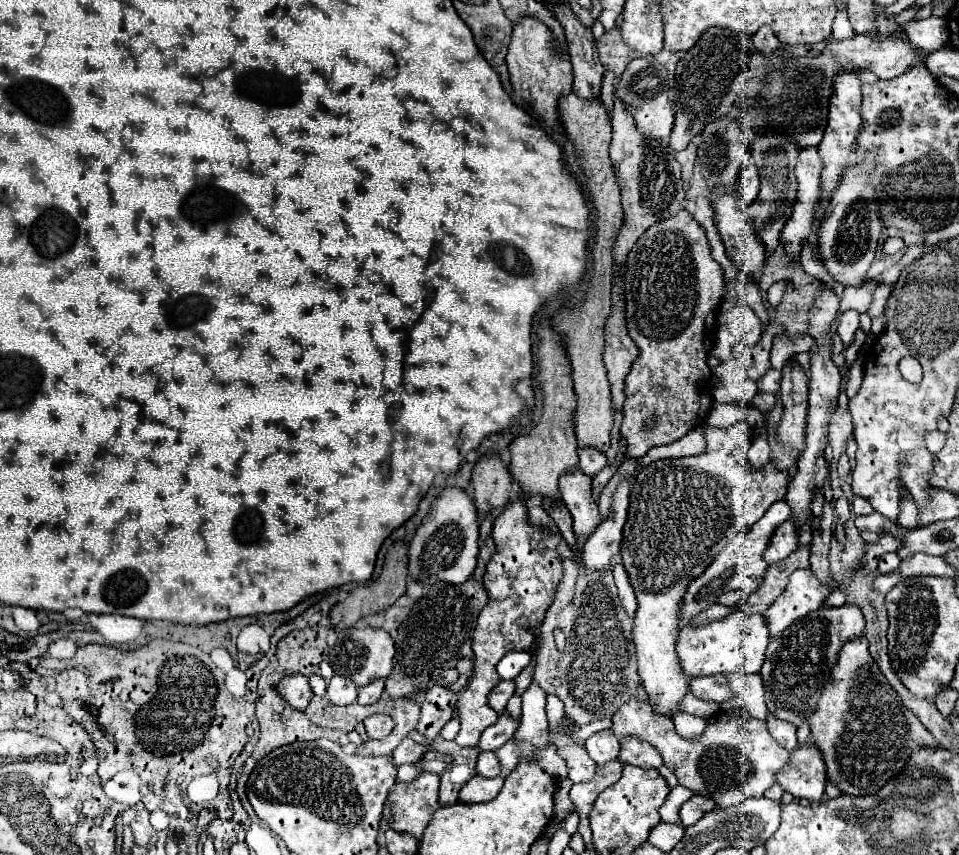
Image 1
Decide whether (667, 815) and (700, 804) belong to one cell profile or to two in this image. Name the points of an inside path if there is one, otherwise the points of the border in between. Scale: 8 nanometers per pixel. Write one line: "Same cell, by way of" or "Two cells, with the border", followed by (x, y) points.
Two cells, with the border (681, 822), (679, 818), (680, 809), (688, 799), (692, 798), (692, 795), (694, 793)

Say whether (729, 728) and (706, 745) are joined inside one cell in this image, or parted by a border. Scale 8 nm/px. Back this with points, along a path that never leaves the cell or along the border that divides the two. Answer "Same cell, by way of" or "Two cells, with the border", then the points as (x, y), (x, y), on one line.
Same cell, by way of (718, 739)

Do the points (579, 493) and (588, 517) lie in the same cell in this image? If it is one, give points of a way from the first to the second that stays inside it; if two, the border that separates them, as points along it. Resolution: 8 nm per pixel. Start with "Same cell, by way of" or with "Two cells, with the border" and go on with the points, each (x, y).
Same cell, by way of (585, 505)

